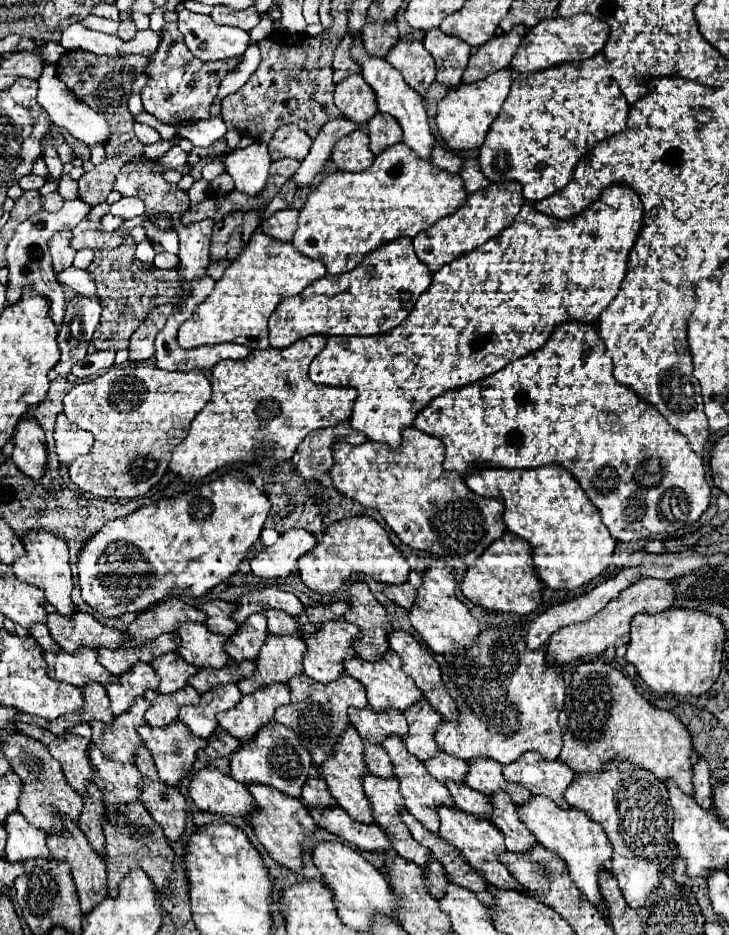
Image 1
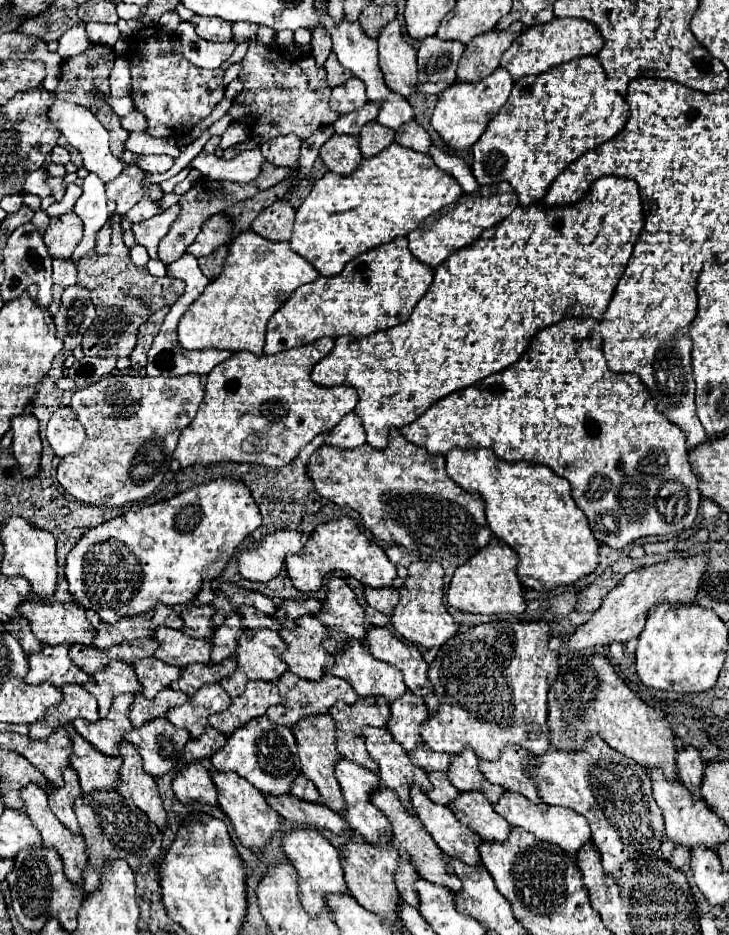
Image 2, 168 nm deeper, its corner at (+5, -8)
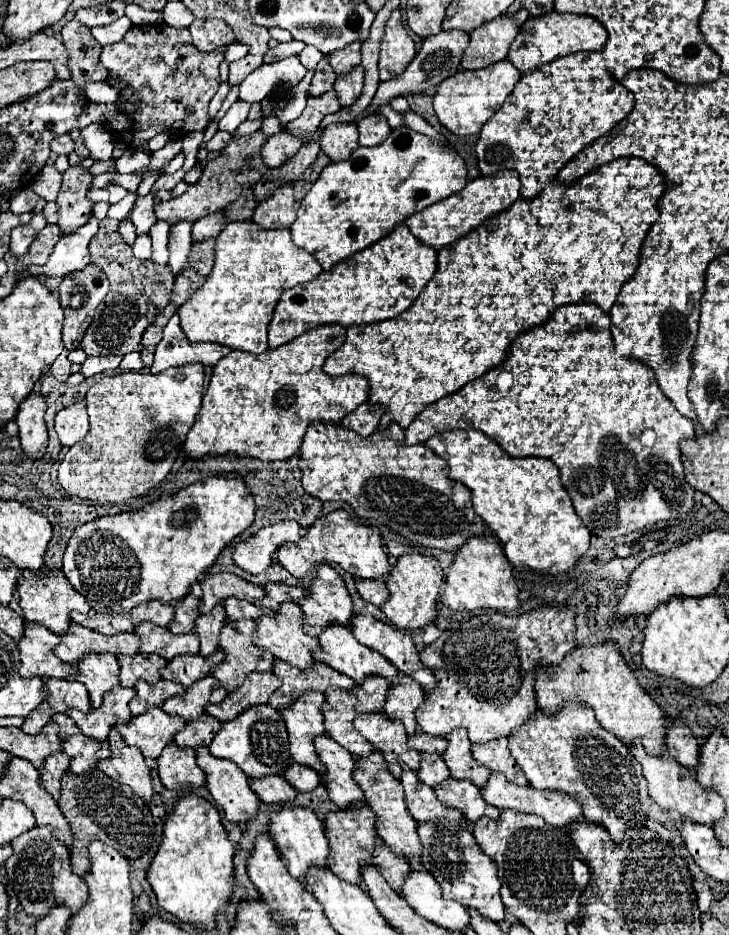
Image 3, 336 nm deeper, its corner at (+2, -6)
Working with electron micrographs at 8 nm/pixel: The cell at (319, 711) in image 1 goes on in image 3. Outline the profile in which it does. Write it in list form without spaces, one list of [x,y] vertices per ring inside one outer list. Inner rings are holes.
[[[275,660],[273,664],[273,674],[283,682],[279,692],[275,692],[269,698],[269,706],[271,708],[287,708],[291,706],[297,696],[301,696],[301,692],[309,692],[309,690],[317,690],[317,692],[327,692],[327,688],[335,686],[335,688],[353,688],[355,682],[343,674],[339,674],[337,670],[317,662],[315,668],[307,668],[307,670],[299,670],[289,666],[283,660]]]

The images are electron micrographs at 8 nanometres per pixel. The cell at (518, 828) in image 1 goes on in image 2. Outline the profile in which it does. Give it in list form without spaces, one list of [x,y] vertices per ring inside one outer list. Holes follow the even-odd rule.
[[[460,792],[450,802],[450,810],[462,824],[468,824],[482,840],[506,842],[510,834],[510,824],[492,810],[492,804],[482,792]]]

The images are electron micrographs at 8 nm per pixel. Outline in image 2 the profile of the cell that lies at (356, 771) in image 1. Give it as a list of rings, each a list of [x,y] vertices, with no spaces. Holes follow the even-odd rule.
[[[314,714],[314,716],[306,716],[302,718],[302,722],[296,722],[292,732],[296,736],[296,746],[298,746],[298,756],[300,756],[300,764],[302,764],[302,772],[316,784],[316,788],[322,794],[322,802],[336,812],[344,812],[344,800],[342,800],[342,792],[340,786],[336,782],[334,776],[334,762],[338,762],[338,750],[336,750],[336,734],[334,734],[336,726],[330,718],[330,714]]]

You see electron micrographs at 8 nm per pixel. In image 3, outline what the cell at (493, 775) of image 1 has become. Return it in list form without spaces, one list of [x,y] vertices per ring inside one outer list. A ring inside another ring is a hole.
[[[457,728],[447,736],[447,740],[449,740],[449,746],[443,754],[443,760],[451,770],[451,776],[457,780],[471,780],[475,784],[483,784],[487,770],[473,760],[467,730]]]

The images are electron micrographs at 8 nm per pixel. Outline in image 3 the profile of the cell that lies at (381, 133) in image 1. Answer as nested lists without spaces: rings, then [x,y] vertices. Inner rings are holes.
[[[371,114],[363,120],[359,120],[357,128],[359,128],[359,144],[361,146],[379,146],[391,134],[387,118],[381,114]]]

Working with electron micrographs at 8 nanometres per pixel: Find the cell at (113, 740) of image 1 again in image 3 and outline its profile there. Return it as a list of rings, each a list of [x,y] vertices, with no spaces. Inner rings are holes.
[[[115,686],[111,692],[103,696],[103,706],[91,712],[79,712],[79,710],[69,710],[67,714],[75,720],[75,724],[81,728],[81,732],[89,738],[95,738],[99,742],[107,740],[107,732],[117,724],[117,722],[129,722],[131,712],[129,712],[129,702],[135,696],[135,688],[123,688]]]

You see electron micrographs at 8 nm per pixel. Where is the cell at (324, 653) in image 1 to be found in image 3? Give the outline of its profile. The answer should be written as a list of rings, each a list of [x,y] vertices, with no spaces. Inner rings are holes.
[[[285,602],[275,616],[261,616],[257,620],[257,626],[259,628],[257,628],[255,636],[253,636],[255,644],[269,650],[275,658],[285,660],[287,664],[291,664],[295,668],[309,668],[309,666],[315,664],[313,652],[319,650],[319,642],[315,638],[309,638],[303,632],[303,610],[299,608],[299,604]]]

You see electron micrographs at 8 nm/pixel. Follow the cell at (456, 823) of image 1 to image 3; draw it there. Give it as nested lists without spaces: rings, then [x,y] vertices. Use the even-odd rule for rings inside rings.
[[[405,764],[401,766],[403,774],[401,774],[401,784],[405,788],[405,804],[409,814],[417,820],[417,822],[441,822],[449,816],[449,808],[445,808],[433,788],[425,786],[419,782],[417,774],[407,768]]]

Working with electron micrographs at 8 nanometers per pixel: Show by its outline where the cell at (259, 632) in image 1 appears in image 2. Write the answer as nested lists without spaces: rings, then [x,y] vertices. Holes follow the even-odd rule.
[[[228,614],[222,626],[214,628],[214,634],[210,638],[212,662],[222,662],[224,658],[232,658],[236,650],[236,638],[242,634],[242,624],[238,614]]]

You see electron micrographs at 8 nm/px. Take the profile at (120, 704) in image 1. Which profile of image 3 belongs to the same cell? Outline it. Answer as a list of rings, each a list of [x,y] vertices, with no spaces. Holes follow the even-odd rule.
[[[89,654],[79,662],[77,682],[83,682],[89,690],[93,708],[103,704],[103,696],[119,684],[119,662],[113,654]]]

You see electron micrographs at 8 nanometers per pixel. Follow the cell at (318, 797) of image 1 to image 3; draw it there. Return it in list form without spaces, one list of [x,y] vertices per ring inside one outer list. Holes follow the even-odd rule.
[[[293,762],[289,768],[287,768],[287,772],[285,772],[285,780],[293,786],[293,788],[297,788],[299,792],[313,792],[317,786],[319,786],[319,774],[313,770],[313,768],[309,768],[309,766],[303,766],[303,764],[297,764],[297,762]]]

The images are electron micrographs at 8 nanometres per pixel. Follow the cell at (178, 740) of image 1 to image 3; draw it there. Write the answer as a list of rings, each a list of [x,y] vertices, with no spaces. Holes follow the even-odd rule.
[[[149,708],[145,714],[135,716],[127,724],[119,724],[117,730],[127,746],[137,746],[149,764],[155,764],[161,750],[173,742],[175,734],[185,728],[185,720],[171,716],[159,708]]]

